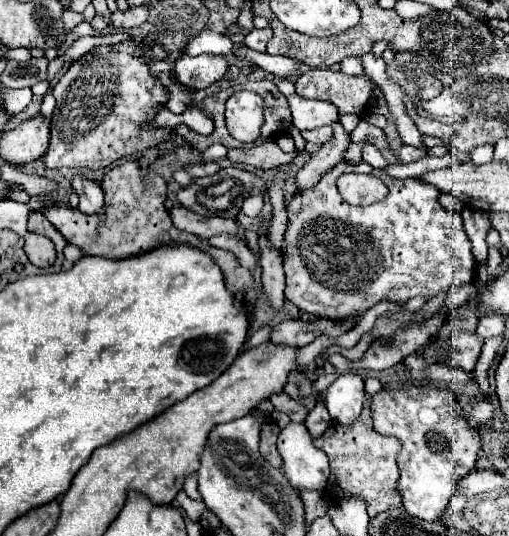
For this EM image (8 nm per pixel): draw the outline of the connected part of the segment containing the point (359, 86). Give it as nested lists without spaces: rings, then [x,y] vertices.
[[[311,68],[297,78],[297,94],[313,100],[329,100],[337,106],[339,116],[355,114],[367,118],[371,114],[373,84],[365,76],[347,76],[329,68]]]

